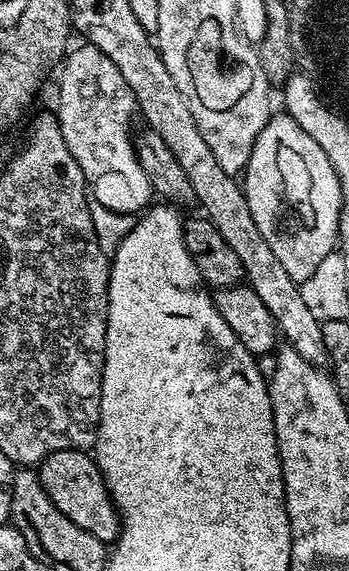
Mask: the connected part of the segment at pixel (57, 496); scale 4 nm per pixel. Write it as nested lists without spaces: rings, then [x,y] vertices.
[[[78,448],[57,450],[44,458],[37,471],[45,494],[49,494],[53,506],[57,506],[57,510],[61,510],[61,514],[65,514],[69,522],[81,526],[81,530],[93,534],[93,538],[98,540],[118,540],[121,531],[119,510],[111,498],[110,488],[103,481],[102,470],[86,451]]]

